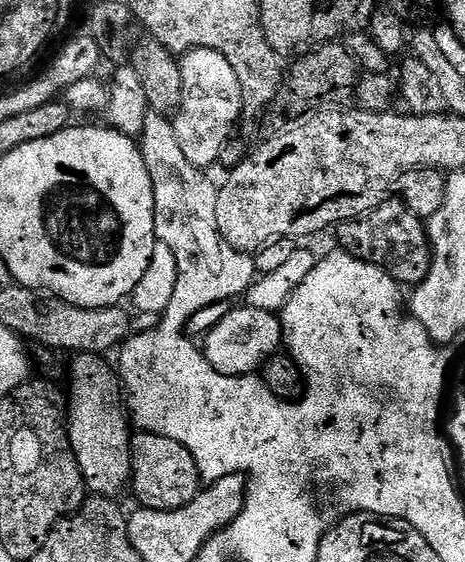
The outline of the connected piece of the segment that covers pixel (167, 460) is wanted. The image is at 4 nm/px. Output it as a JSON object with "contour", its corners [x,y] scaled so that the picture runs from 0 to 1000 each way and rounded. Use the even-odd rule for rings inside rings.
{"contour":[[[308,767],[295,769],[284,779],[284,847],[280,859],[282,875],[292,875],[299,897],[314,906],[338,906],[340,909],[370,911],[376,906],[398,904],[426,883],[434,872],[430,861],[432,822],[417,817],[417,810],[391,788],[374,781],[357,781],[348,774],[331,774]]]}

